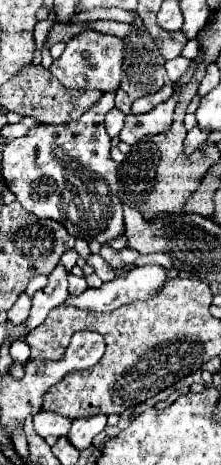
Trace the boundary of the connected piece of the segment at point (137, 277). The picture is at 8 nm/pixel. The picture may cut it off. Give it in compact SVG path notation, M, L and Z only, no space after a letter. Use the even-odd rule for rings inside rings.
M159 265L135 267L127 275L115 277L97 289L87 289L81 295L67 295L65 305L87 311L113 311L129 301L147 299L165 285L165 269Z

